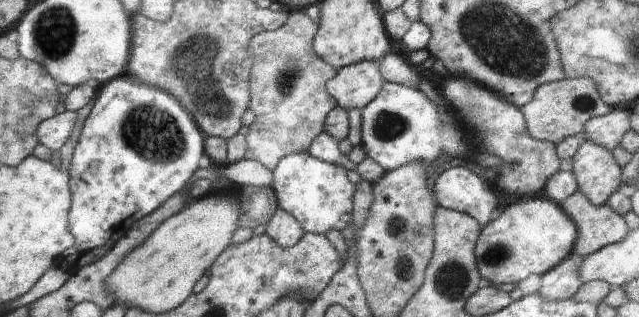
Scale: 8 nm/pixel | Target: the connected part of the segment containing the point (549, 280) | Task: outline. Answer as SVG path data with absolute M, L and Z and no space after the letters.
M574 253L573 256L567 257L566 261L558 264L556 268L542 274L538 293L542 293L542 297L548 297L552 301L572 298L577 289L584 283L580 279L580 273L578 273L580 263L584 259L586 256Z

